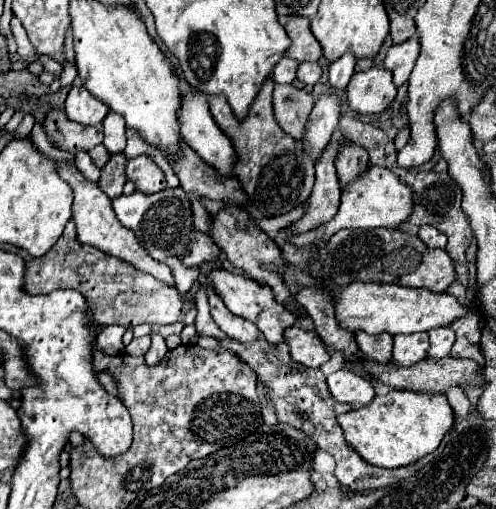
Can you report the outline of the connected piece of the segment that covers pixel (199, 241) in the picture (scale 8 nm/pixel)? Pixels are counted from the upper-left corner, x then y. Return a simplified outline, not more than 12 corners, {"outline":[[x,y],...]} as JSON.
{"outline":[[192,231],[190,253],[184,265],[200,267],[220,249],[210,235]]}

